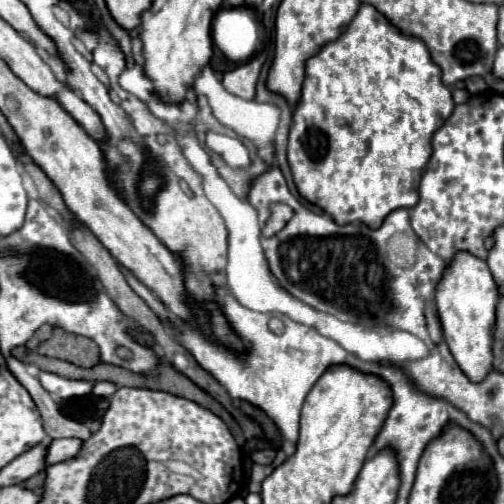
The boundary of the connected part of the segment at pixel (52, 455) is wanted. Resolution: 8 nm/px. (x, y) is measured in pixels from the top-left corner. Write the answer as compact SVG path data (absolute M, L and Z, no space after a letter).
M59 438L59 440L53 440L49 442L49 448L47 448L47 464L57 464L57 462L63 462L63 460L69 460L73 456L77 456L77 452L81 450L81 440L77 438Z

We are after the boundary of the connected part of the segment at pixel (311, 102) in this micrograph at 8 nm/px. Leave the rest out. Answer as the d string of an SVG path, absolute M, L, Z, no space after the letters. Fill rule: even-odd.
M361 4L359 12L355 14L355 18L347 26L347 30L337 40L325 44L317 56L307 60L307 74L305 74L305 82L303 82L303 92L301 92L301 100L299 100L297 108L293 110L293 124L291 124L289 148L287 148L287 158L289 158L291 172L293 172L293 182L299 190L299 194L305 200L309 200L311 204L319 206L323 212L327 212L337 224L363 222L369 228L379 228L389 212L393 212L397 208L413 208L417 204L417 200L419 200L417 186L419 186L419 180L427 168L429 156L433 152L433 148L431 148L433 132L437 132L437 128L441 128L441 124L451 116L453 108L455 108L455 104L451 98L451 90L441 82L441 70L431 62L431 56L429 56L425 44L419 38L403 36L393 26L389 26L389 22L373 6Z

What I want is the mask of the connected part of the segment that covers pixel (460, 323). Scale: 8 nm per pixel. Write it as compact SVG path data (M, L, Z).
M457 252L449 268L445 270L437 286L437 308L445 334L445 342L471 382L481 382L493 370L493 330L495 330L495 306L499 290L489 272L487 262L469 252Z

